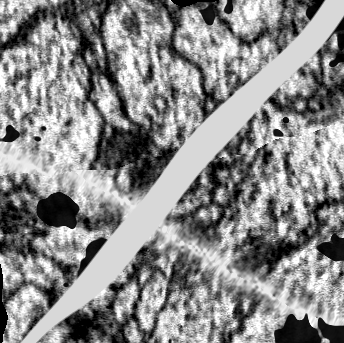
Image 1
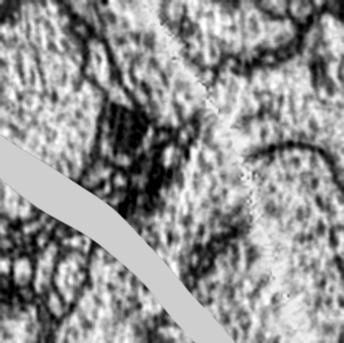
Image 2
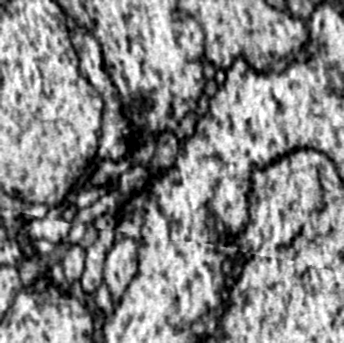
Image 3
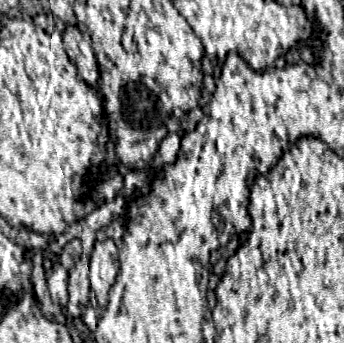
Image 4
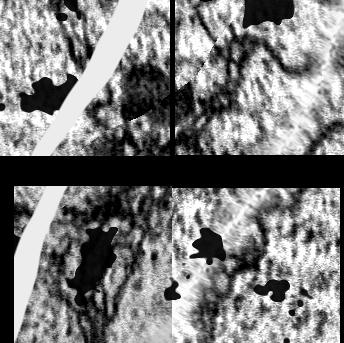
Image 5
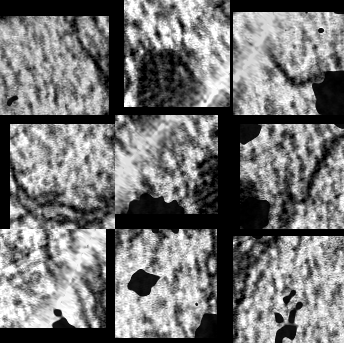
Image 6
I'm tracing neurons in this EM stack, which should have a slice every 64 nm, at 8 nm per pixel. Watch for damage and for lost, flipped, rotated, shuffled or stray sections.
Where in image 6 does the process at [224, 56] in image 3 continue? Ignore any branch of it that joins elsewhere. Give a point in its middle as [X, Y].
[310, 41]

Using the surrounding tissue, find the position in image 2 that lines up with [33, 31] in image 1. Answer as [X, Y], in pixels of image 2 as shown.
[20, 11]

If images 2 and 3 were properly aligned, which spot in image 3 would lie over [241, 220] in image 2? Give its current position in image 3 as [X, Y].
[240, 216]

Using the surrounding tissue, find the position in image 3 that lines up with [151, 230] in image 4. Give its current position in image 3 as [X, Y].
[142, 227]

